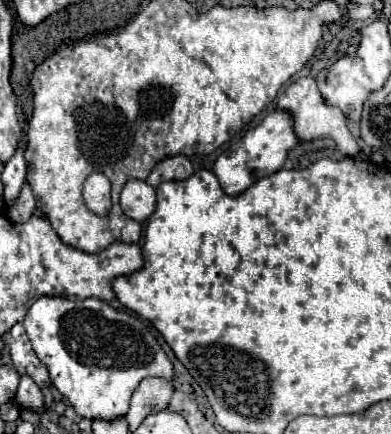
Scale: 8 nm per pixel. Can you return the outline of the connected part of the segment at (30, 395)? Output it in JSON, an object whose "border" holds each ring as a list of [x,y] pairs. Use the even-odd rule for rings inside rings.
{"border":[[[22,375],[20,377],[20,385],[18,385],[18,393],[16,393],[16,403],[24,409],[32,409],[32,411],[46,411],[44,409],[44,395],[40,391],[40,387],[32,381],[32,377]]]}

